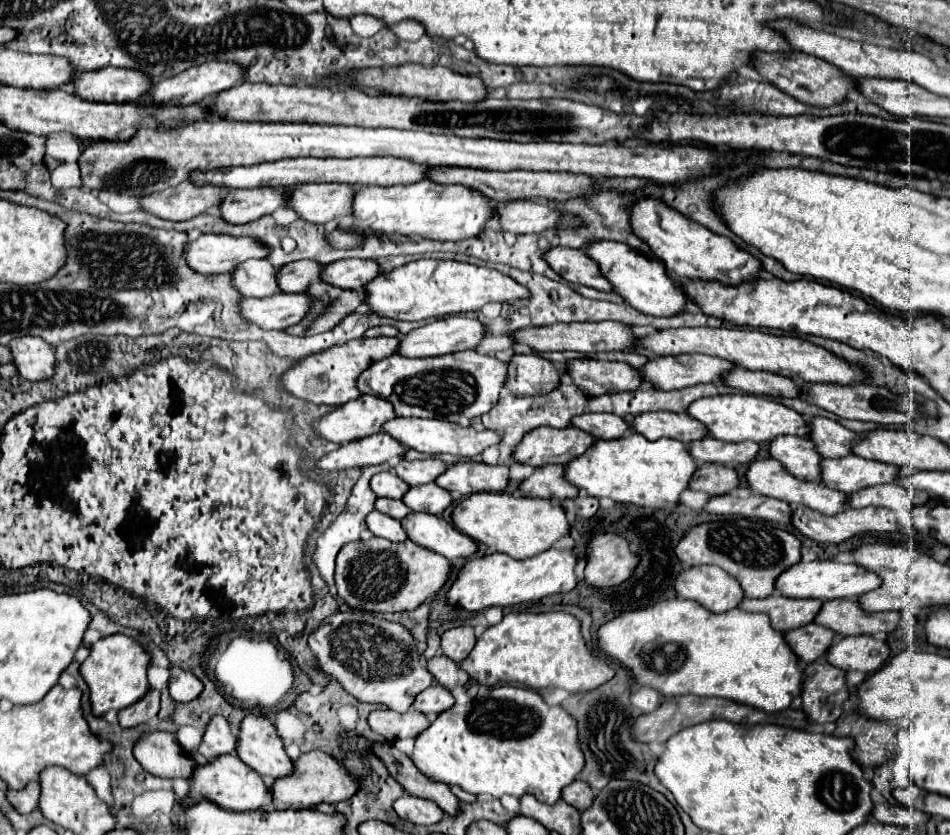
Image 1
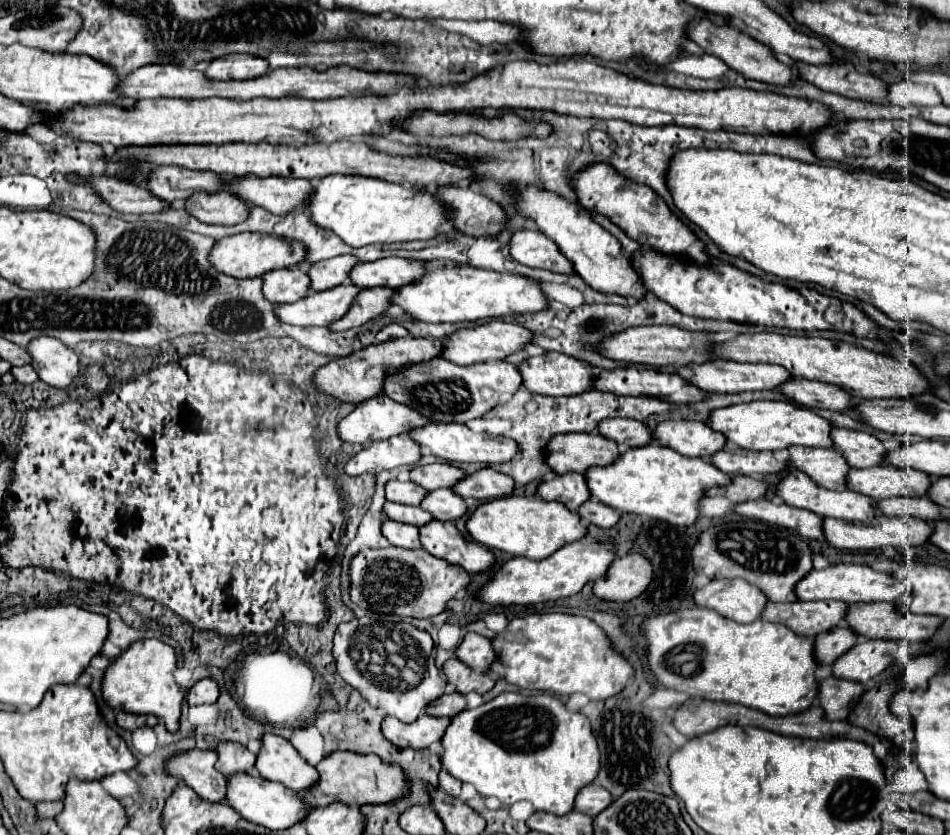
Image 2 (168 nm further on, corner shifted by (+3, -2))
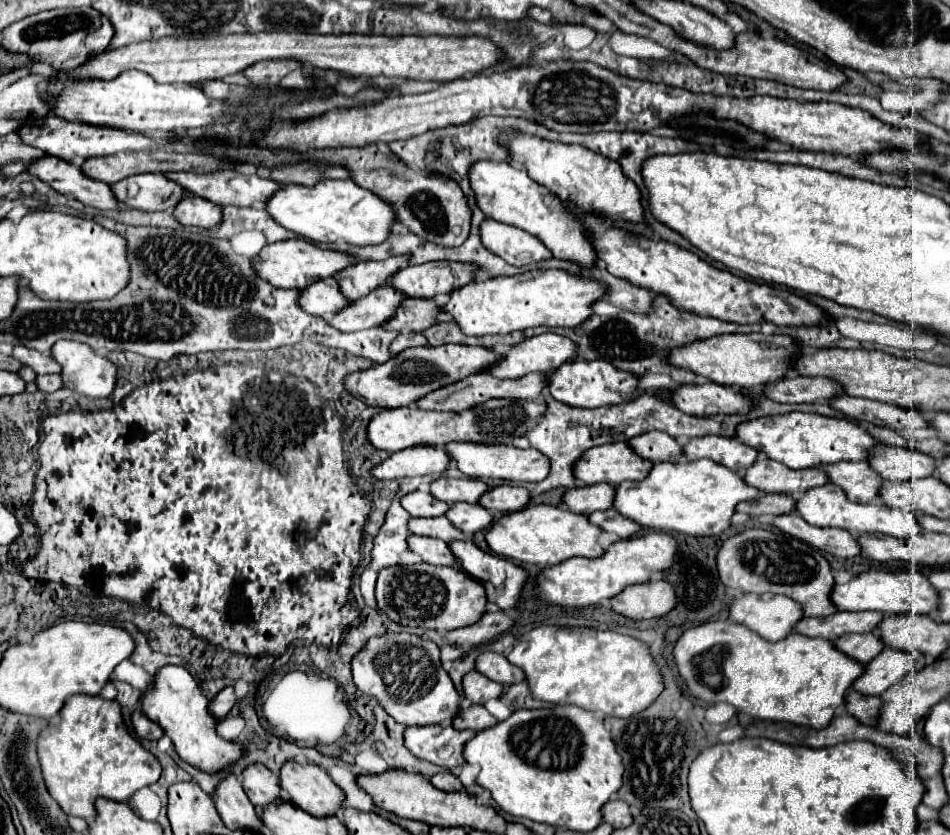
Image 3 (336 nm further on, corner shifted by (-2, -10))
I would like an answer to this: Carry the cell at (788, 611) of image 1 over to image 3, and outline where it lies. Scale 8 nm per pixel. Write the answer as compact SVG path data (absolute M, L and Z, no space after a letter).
M835 612L823 618L801 618L795 624L795 632L833 642L843 634L873 632L881 618L883 618L881 612Z

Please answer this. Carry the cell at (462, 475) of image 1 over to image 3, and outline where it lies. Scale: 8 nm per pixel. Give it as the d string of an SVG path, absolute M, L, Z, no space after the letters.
M501 484L491 490L487 490L481 498L479 504L483 504L491 514L507 514L507 512L517 512L527 506L529 502L529 490L523 486L511 486L511 484Z

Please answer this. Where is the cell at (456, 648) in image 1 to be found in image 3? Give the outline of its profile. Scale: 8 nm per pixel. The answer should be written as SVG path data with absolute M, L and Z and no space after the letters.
M481 652L475 660L475 668L477 668L477 672L483 672L487 678L491 678L503 686L525 680L523 670L513 666L503 654L495 654L495 652Z

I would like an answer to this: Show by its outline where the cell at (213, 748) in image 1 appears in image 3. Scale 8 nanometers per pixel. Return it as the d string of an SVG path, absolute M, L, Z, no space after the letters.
M249 764L243 770L243 790L255 808L261 808L281 796L277 774L263 764Z

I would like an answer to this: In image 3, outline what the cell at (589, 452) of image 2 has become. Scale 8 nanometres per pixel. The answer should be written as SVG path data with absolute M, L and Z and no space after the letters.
M627 442L603 444L587 450L575 464L575 478L579 484L607 482L617 486L625 480L643 480L651 470L651 462L637 456Z

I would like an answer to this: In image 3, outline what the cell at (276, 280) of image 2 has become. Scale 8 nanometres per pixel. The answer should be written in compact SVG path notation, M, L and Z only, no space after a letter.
M323 278L307 286L307 290L299 290L299 308L307 310L307 314L313 314L313 316L331 318L347 304L349 302L341 296L339 286L333 278Z

